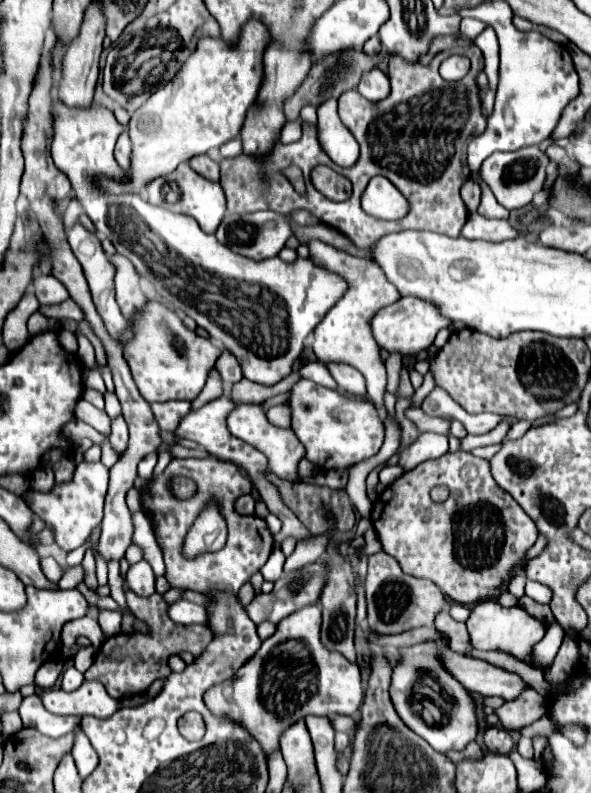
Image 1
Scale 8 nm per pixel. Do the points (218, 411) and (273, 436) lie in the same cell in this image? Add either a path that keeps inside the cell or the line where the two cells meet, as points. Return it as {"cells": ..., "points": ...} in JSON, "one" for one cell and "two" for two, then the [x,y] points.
{"cells":"two","points":[[239,404],[239,408],[229,413],[227,419],[229,431],[262,453]]}

